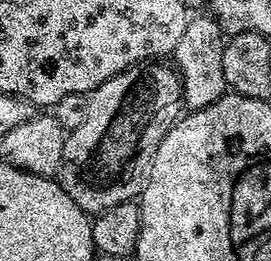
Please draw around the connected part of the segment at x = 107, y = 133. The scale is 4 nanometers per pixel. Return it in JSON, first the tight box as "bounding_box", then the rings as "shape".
{"bounding_box":[58,59,182,214],"shape":[[[155,59],[131,64],[122,70],[122,74],[114,74],[114,78],[102,82],[102,86],[88,96],[85,120],[73,132],[67,133],[64,141],[64,162],[60,166],[58,179],[66,194],[70,194],[70,198],[74,198],[74,202],[78,202],[78,206],[82,206],[82,210],[89,214],[104,212],[110,206],[118,206],[118,202],[136,200],[144,190],[148,167],[162,138],[181,115],[182,81],[171,63]]]}

